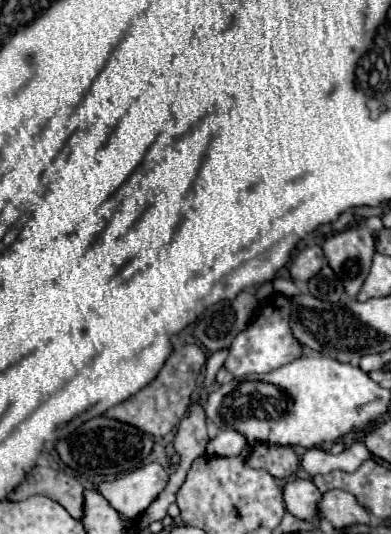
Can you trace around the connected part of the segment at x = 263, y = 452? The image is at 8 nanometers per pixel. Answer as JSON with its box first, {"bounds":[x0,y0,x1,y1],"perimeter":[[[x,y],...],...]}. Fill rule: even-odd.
{"bounds":[247,444,299,478],"perimeter":[[[255,444],[251,456],[247,458],[247,466],[263,468],[275,478],[289,478],[295,474],[299,460],[291,446]]]}

